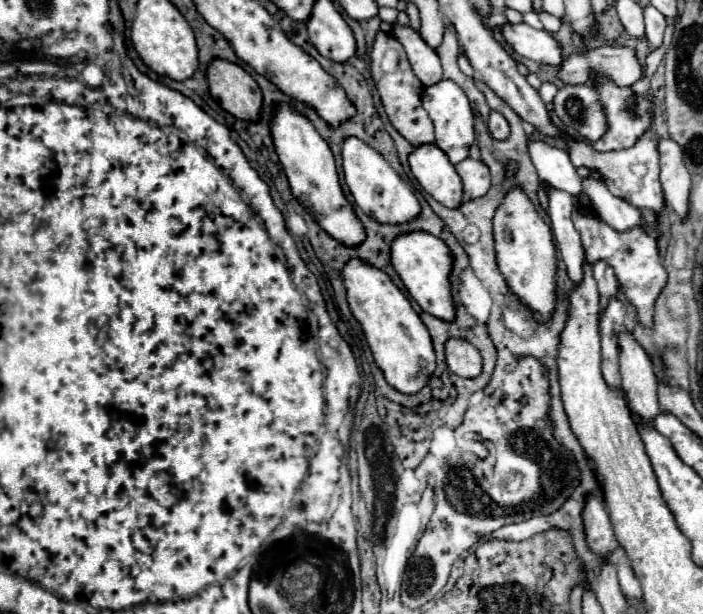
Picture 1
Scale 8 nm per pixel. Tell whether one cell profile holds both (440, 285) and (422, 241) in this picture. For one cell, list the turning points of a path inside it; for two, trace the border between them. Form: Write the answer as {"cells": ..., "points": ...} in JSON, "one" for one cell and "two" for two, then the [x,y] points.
{"cells":"one","points":[[430,266]]}

